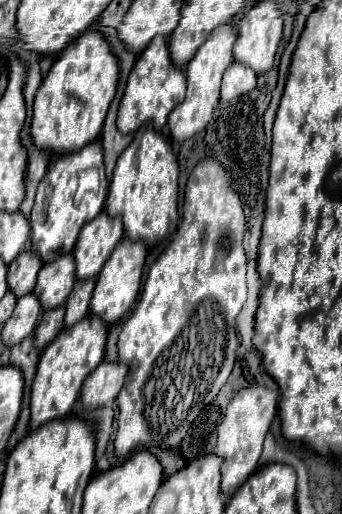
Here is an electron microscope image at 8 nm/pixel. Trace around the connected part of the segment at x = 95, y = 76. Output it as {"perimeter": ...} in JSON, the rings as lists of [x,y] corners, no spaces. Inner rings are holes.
{"perimeter":[[[87,29],[67,49],[63,49],[43,79],[33,107],[31,135],[37,147],[71,153],[101,135],[107,109],[117,93],[119,61],[111,53],[111,45],[97,29]]]}

